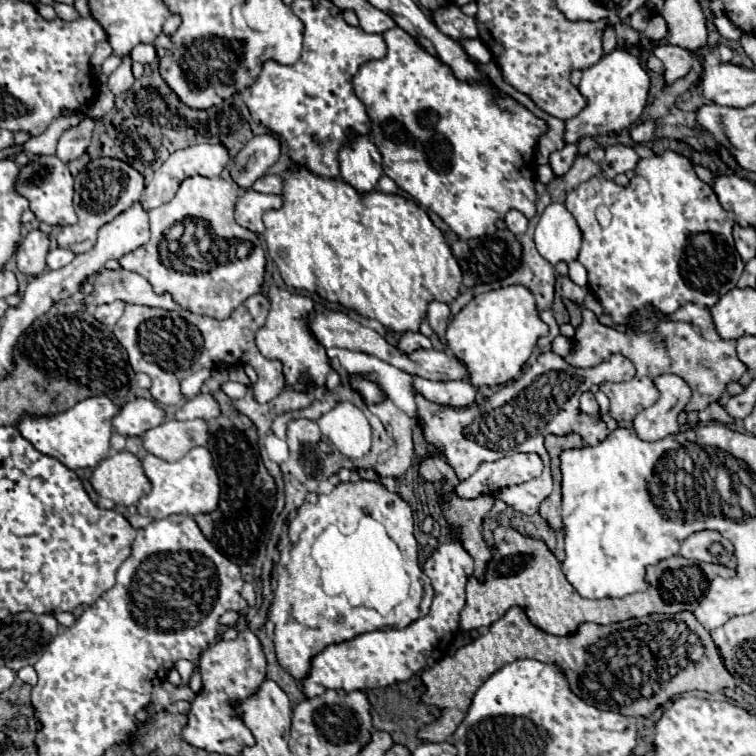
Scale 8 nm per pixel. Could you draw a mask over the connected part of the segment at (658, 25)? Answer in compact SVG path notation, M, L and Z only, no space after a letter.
M656 15L654 19L650 19L648 23L648 29L644 31L644 35L648 39L662 39L666 35L666 21L662 21L660 15Z

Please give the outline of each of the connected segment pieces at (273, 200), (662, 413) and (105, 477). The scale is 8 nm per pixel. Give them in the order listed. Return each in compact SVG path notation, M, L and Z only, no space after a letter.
M254 189L242 191L236 203L236 223L262 235L266 231L262 215L270 209L280 209L284 205L284 199L280 195L264 195Z
M660 375L660 377L654 379L654 385L660 391L660 399L652 407L638 413L636 419L634 419L634 429L636 429L638 437L644 439L644 441L658 441L658 439L664 439L668 435L678 433L678 413L690 401L690 387L678 375Z
M118 451L102 459L94 467L90 483L100 497L126 507L136 505L150 491L150 481L144 475L140 459L128 451Z

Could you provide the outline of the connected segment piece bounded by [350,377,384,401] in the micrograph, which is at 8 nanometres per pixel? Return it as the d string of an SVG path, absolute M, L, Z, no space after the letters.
M354 377L354 379L350 381L350 385L352 385L352 387L356 387L356 389L362 393L364 401L380 401L380 399L384 397L382 389L380 389L378 385L370 383L370 381L364 381L364 379L358 379L358 377Z

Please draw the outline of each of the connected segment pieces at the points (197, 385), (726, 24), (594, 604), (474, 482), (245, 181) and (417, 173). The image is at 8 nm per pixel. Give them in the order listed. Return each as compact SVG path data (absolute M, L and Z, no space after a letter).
M202 369L192 373L181 383L181 392L186 398L192 398L197 395L206 379L211 375L211 370Z
M726 15L716 17L716 19L714 19L714 25L716 25L716 29L722 33L722 37L726 37L726 39L734 39L734 41L738 41L738 39L742 37L742 29L736 27Z
M510 527L494 529L494 555L486 565L484 581L476 577L468 579L466 585L466 607L462 609L460 629L464 633L488 627L498 621L510 607L518 605L526 611L532 625L550 635L568 635L580 623L592 621L598 625L612 625L626 621L630 617L644 617L652 613L680 613L692 611L696 607L696 587L706 583L706 575L696 561L674 555L646 569L648 589L642 593L632 593L626 597L606 597L606 599L584 599L566 581L562 567L554 553L544 545L544 541L534 541Z
M514 453L492 463L482 463L480 469L466 481L460 481L456 493L472 499L482 493L496 493L506 485L520 485L542 473L542 461L534 453Z
M256 135L244 149L232 159L230 177L240 189L250 189L256 179L266 175L266 171L280 157L280 141L274 135Z
M390 29L384 33L384 39L388 39L388 55L376 61L368 61L364 63L358 73L352 77L352 87L356 97L364 103L368 117L372 121L372 143L378 147L380 155L382 155L382 167L384 173L396 181L396 185L406 191L408 195L412 195L424 209L434 211L440 219L444 219L450 229L460 237L460 239L476 239L492 235L496 230L496 222L498 219L504 219L504 215L510 209L516 209L520 213L524 213L528 219L532 219L536 215L536 189L534 189L534 147L538 137L544 133L546 125L542 119L534 117L526 107L522 107L520 103L516 103L512 97L504 95L504 101L498 101L492 91L498 91L496 87L488 87L486 83L466 83L466 81L458 81L452 73L452 69L444 63L440 63L436 57L432 57L430 53L426 53L414 39L410 39L408 33L400 31L400 29Z

